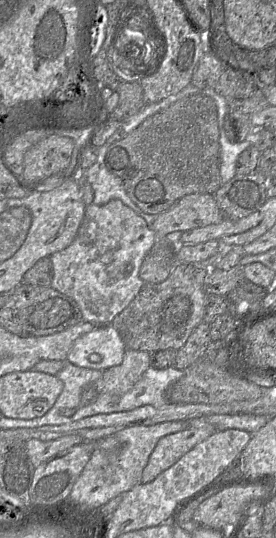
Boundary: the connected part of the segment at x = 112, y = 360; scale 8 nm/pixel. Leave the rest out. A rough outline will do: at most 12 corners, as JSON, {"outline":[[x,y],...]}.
{"outline":[[111,324],[74,342],[66,361],[106,370],[119,365],[125,344]]}

